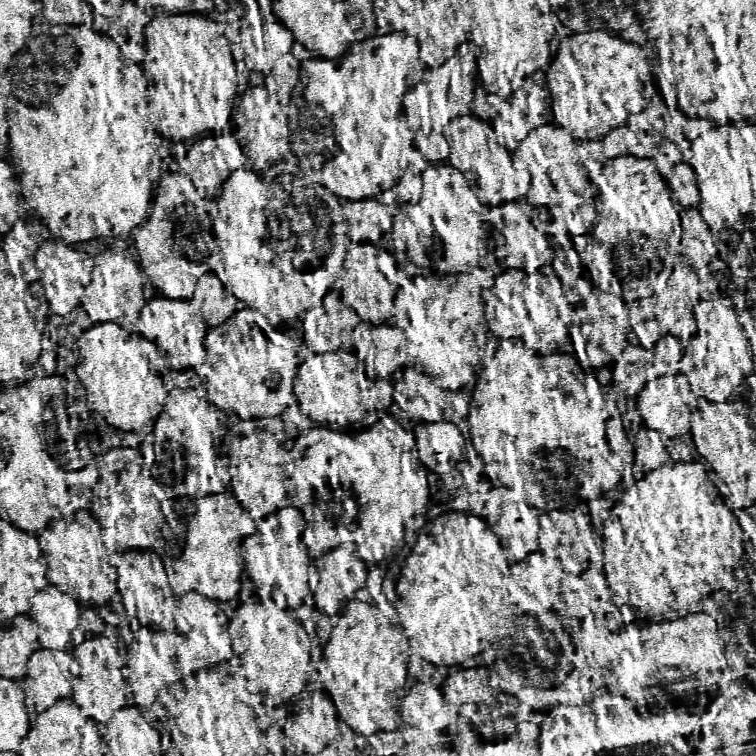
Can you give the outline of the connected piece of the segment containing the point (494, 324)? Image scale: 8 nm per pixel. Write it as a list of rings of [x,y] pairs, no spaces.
[[[509,270],[493,284],[487,300],[487,322],[495,336],[513,338],[537,350],[537,354],[549,356],[557,350],[569,334],[573,324],[573,308],[561,290],[561,280],[547,274],[525,274],[521,270]]]

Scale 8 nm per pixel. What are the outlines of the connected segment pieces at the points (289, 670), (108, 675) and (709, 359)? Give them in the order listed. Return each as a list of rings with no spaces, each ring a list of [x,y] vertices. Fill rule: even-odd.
[[[273,600],[245,602],[229,622],[229,636],[251,688],[263,704],[279,706],[305,686],[309,666],[309,636],[305,634],[303,626],[279,610]]]
[[[91,636],[91,638],[85,638],[85,642],[81,642],[81,646],[77,646],[77,652],[73,652],[71,656],[69,670],[77,678],[73,698],[87,718],[93,718],[101,724],[109,722],[113,712],[125,705],[123,702],[126,698],[126,680],[122,672],[122,655],[126,654],[121,652],[121,648],[118,642],[111,642],[103,636]]]
[[[699,300],[693,312],[699,322],[699,332],[689,340],[679,372],[687,376],[693,396],[705,398],[709,402],[725,402],[727,394],[737,388],[741,380],[755,368],[747,334],[739,322],[739,316],[729,306],[711,300]]]

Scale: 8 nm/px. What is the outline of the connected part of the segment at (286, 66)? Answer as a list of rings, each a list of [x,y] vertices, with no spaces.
[[[289,56],[289,58],[281,58],[281,62],[277,62],[277,66],[273,66],[273,80],[271,80],[271,90],[277,94],[279,104],[287,104],[291,100],[291,92],[297,80],[297,70],[299,70],[299,62]]]

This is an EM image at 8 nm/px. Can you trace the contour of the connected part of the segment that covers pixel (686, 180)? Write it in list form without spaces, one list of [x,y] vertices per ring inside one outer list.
[[[675,164],[669,178],[667,178],[667,188],[671,198],[681,206],[681,208],[691,208],[699,204],[699,194],[697,194],[697,184],[693,178],[693,170],[687,164]]]

